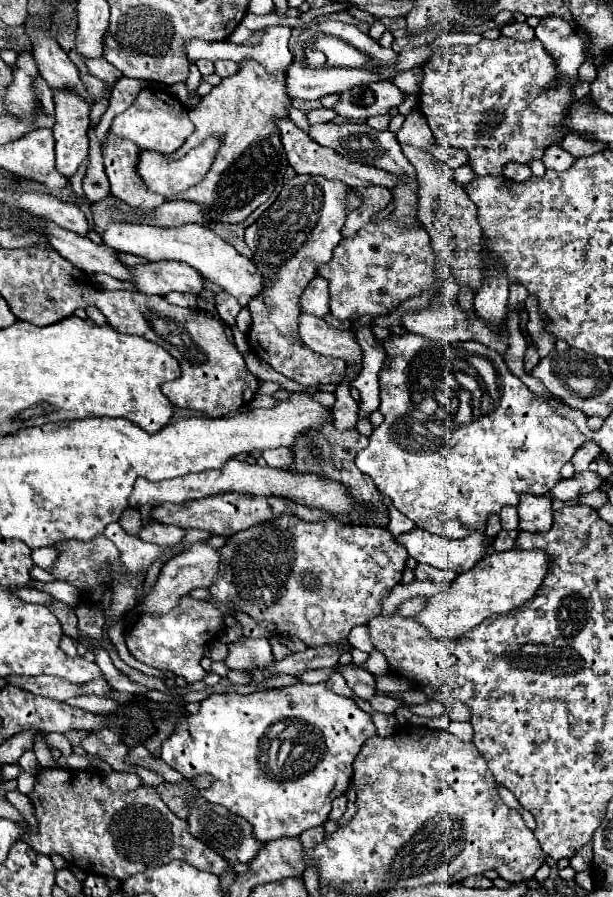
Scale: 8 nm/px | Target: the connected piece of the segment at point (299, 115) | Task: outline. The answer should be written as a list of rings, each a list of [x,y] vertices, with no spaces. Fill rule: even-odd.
[[[290,106],[289,110],[289,117],[292,119],[292,121],[302,130],[305,132],[308,132],[310,129],[310,124],[307,120],[306,115],[298,110],[297,108],[294,108],[293,106]]]

